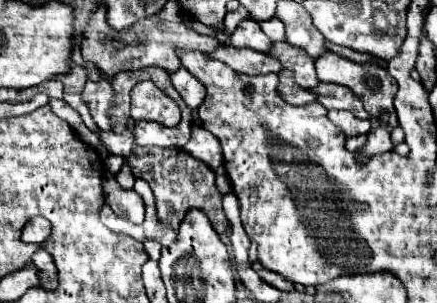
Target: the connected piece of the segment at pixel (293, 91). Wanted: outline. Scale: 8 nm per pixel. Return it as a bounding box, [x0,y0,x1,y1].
[279,69,315,105]

